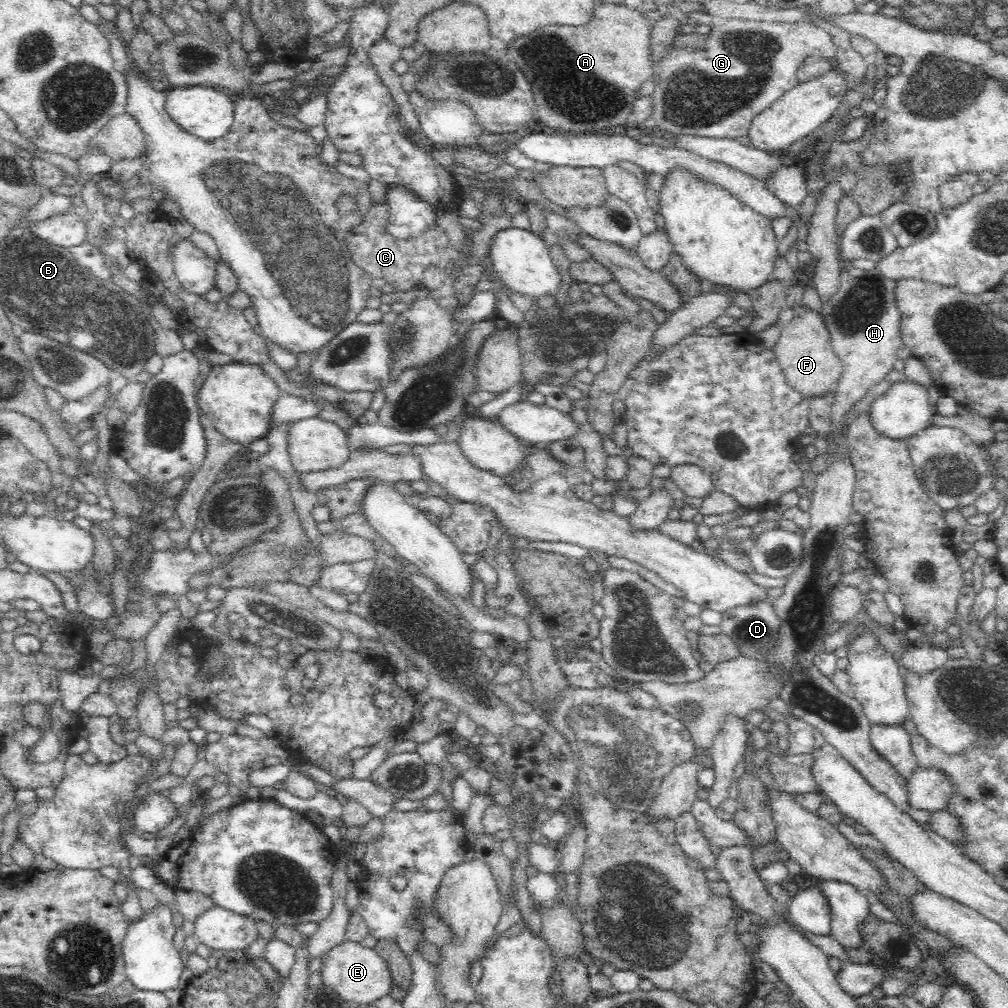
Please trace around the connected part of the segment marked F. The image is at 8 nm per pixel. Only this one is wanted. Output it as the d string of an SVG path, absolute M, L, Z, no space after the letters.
M800 305L792 309L793 318L787 322L779 334L773 352L778 365L784 373L786 384L810 400L812 397L823 397L833 391L842 374L842 364L835 356L831 346L831 337L819 312Z

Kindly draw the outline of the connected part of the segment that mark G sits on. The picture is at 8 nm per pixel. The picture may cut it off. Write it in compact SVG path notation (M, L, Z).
M729 19L722 26L711 26L710 32L704 35L704 44L696 46L696 48L676 48L673 47L667 52L656 64L656 72L653 77L654 90L650 94L650 103L652 103L651 117L655 120L658 132L666 132L671 134L690 134L694 136L708 136L710 138L720 139L737 139L748 134L748 126L756 114L762 112L764 108L770 106L772 102L776 102L786 91L794 88L799 80L797 79L797 68L801 67L806 59L810 57L822 57L832 60L836 56L836 45L832 42L832 37L825 30L818 28L812 23L806 21L799 22L781 22L779 21L756 21Z

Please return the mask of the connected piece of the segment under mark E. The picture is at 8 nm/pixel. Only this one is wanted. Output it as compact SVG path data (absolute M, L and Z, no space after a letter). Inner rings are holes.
M345 940L321 956L322 981L331 986L349 1004L373 1004L376 1000L390 994L392 972L387 962L374 950L358 942Z

